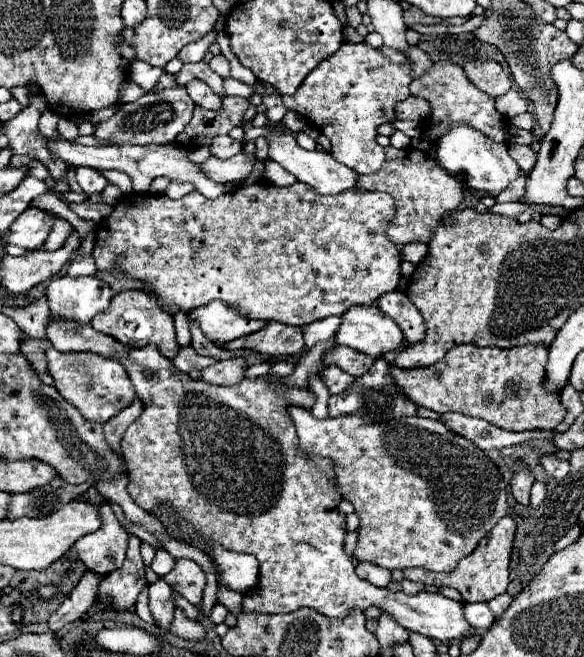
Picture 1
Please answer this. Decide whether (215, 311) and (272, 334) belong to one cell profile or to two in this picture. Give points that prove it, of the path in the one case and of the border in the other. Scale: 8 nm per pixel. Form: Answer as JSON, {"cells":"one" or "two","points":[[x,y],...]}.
{"cells":"two","points":[[221,345],[242,338],[242,336],[249,336],[254,332],[259,332],[269,324],[269,321]]}

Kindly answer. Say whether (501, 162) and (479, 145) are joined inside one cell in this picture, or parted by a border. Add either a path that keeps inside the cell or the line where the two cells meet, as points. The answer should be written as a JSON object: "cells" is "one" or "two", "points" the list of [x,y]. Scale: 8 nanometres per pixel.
{"cells":"one","points":[[492,161]]}

